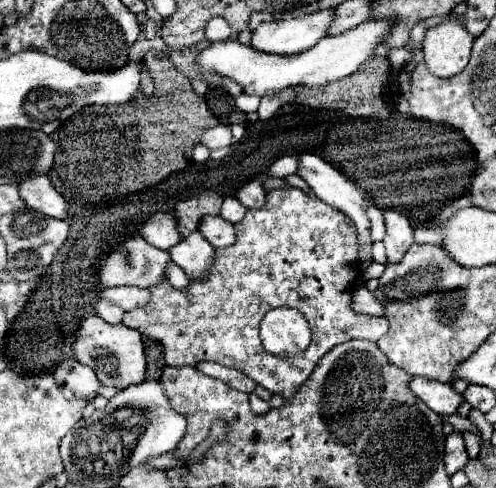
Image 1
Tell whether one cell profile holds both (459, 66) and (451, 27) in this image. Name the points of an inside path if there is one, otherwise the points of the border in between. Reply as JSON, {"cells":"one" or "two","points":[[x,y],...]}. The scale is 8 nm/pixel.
{"cells":"one","points":[[457,62]]}

